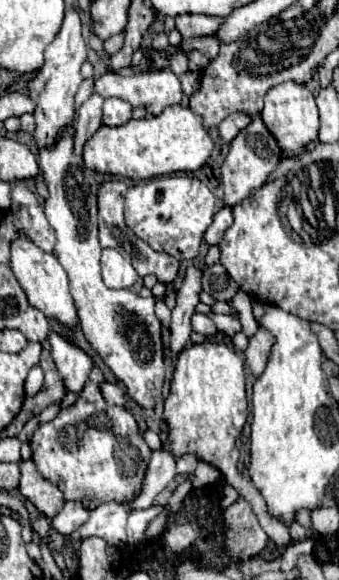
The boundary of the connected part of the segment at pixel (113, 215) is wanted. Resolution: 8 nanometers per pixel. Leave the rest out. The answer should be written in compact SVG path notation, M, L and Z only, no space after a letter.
M104 181L98 189L98 231L100 231L100 245L102 249L112 247L116 249L126 261L132 263L132 267L138 271L138 275L156 275L158 281L172 283L178 275L178 261L168 253L154 251L148 243L138 239L124 223L124 193L126 193L124 181Z

